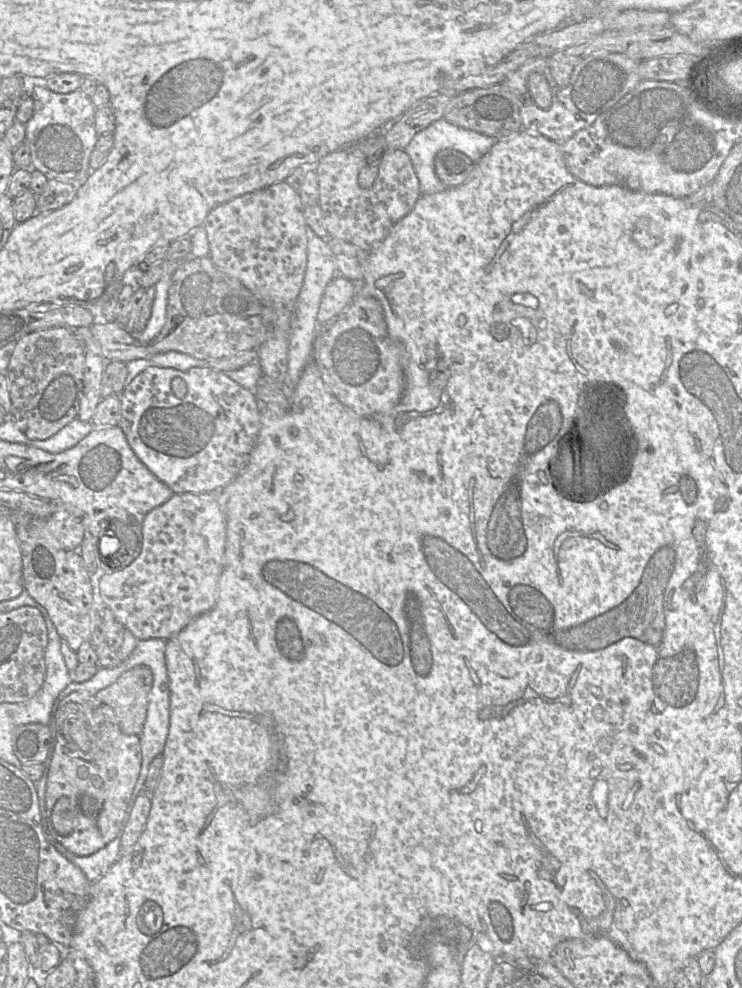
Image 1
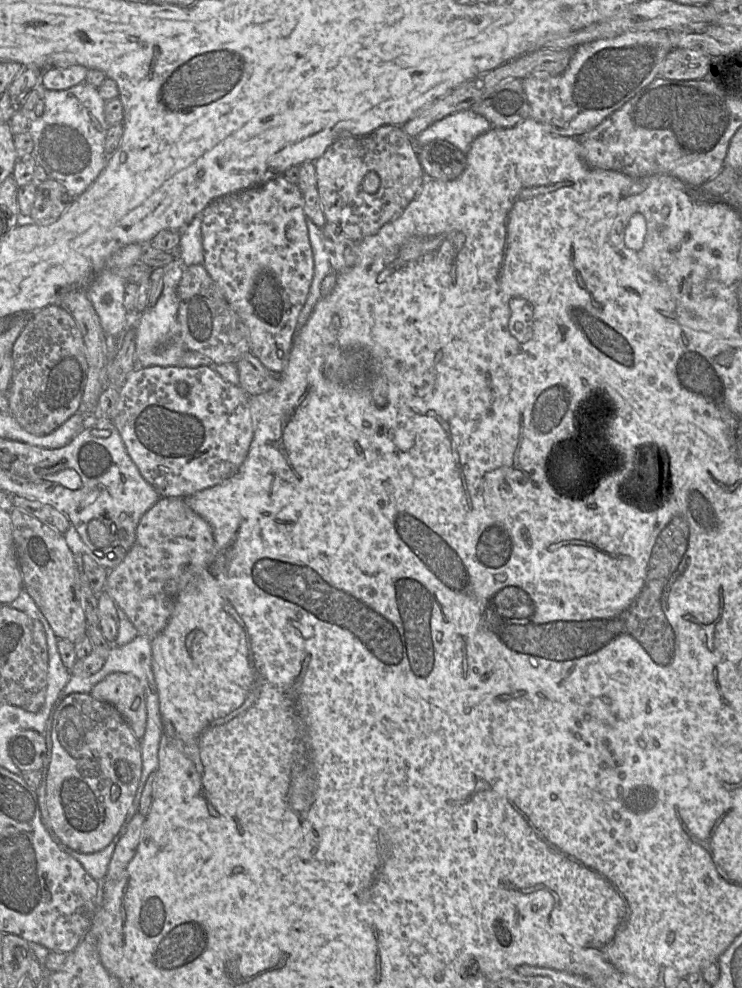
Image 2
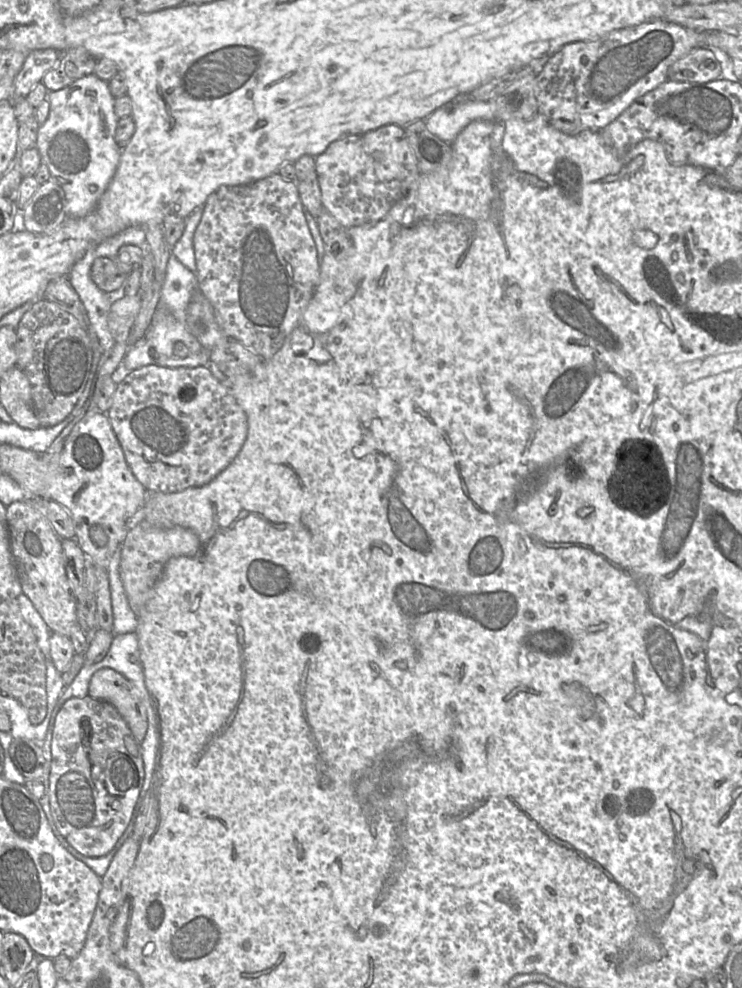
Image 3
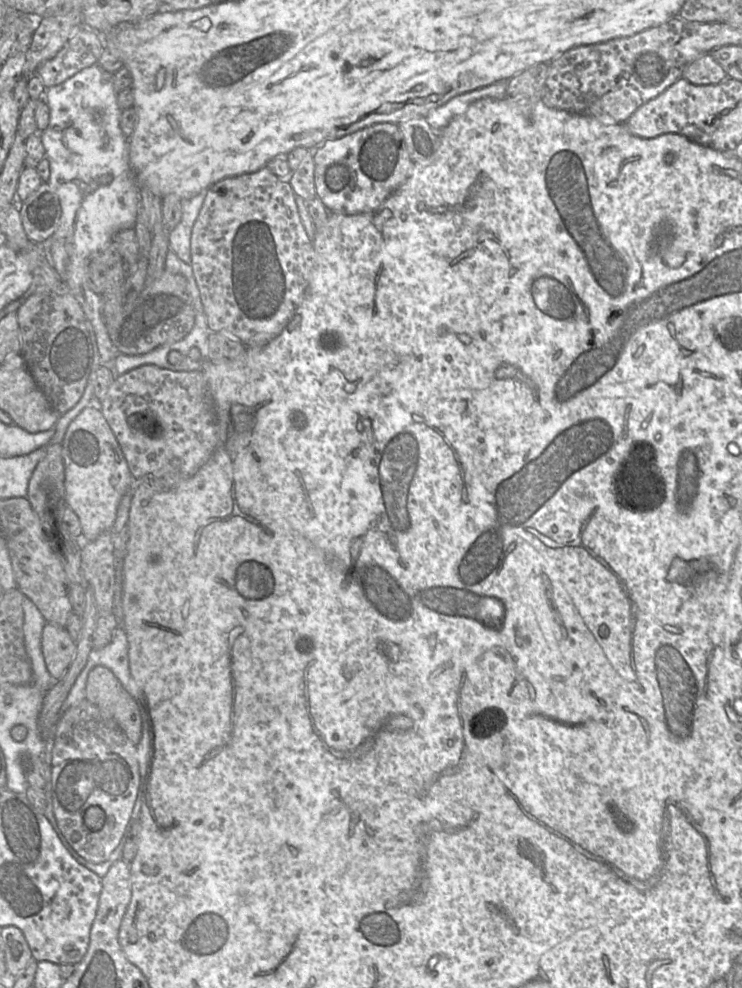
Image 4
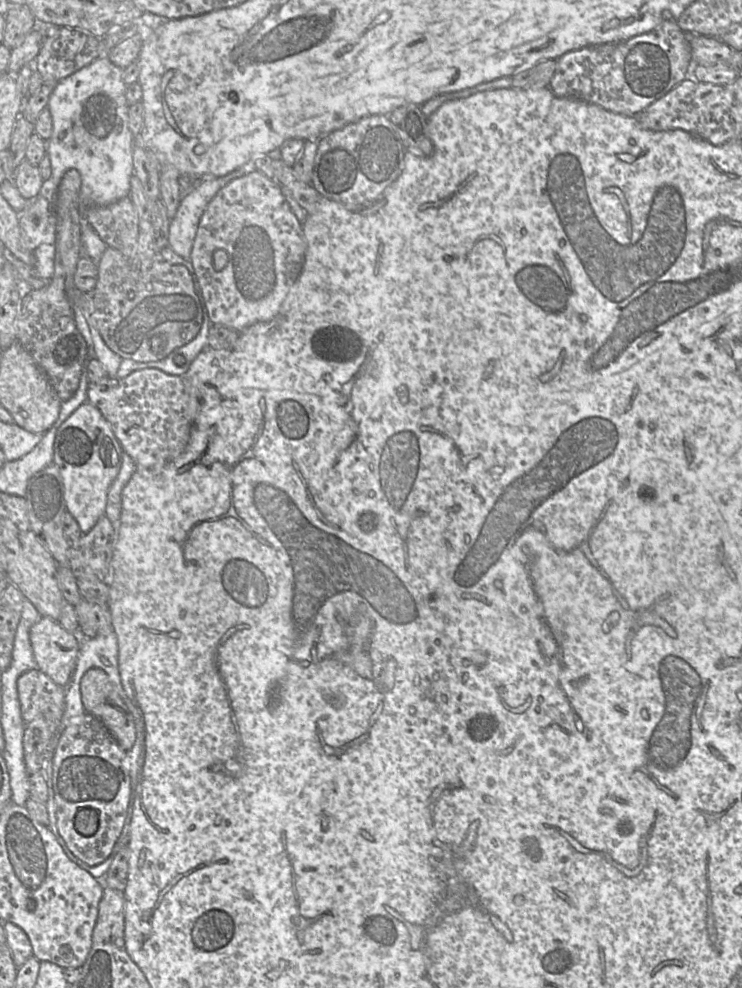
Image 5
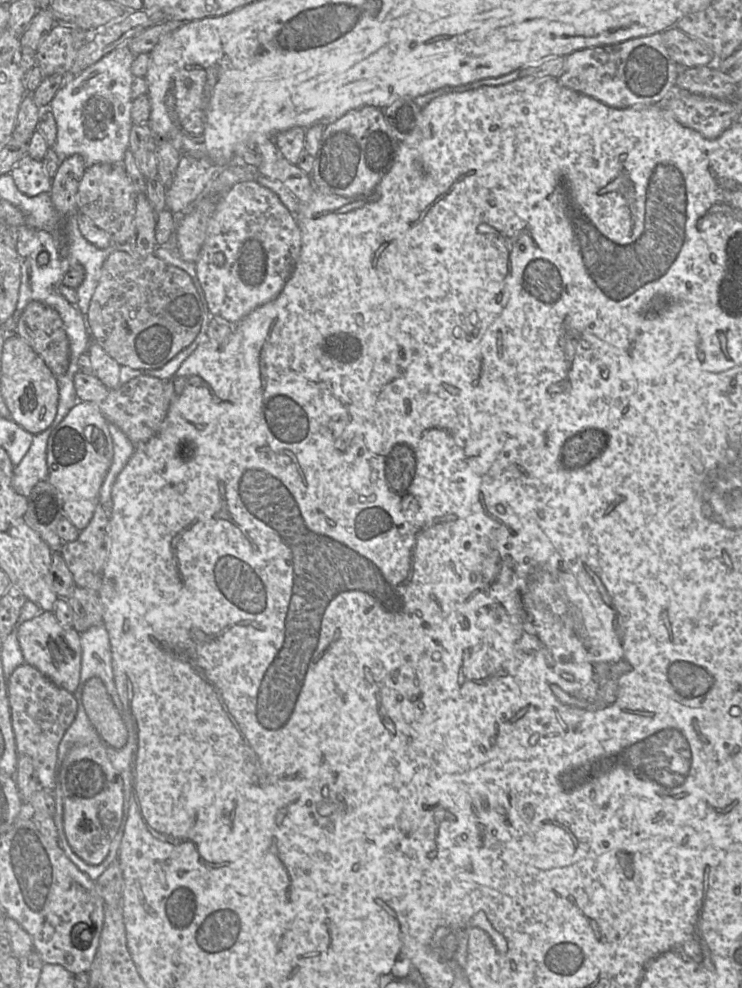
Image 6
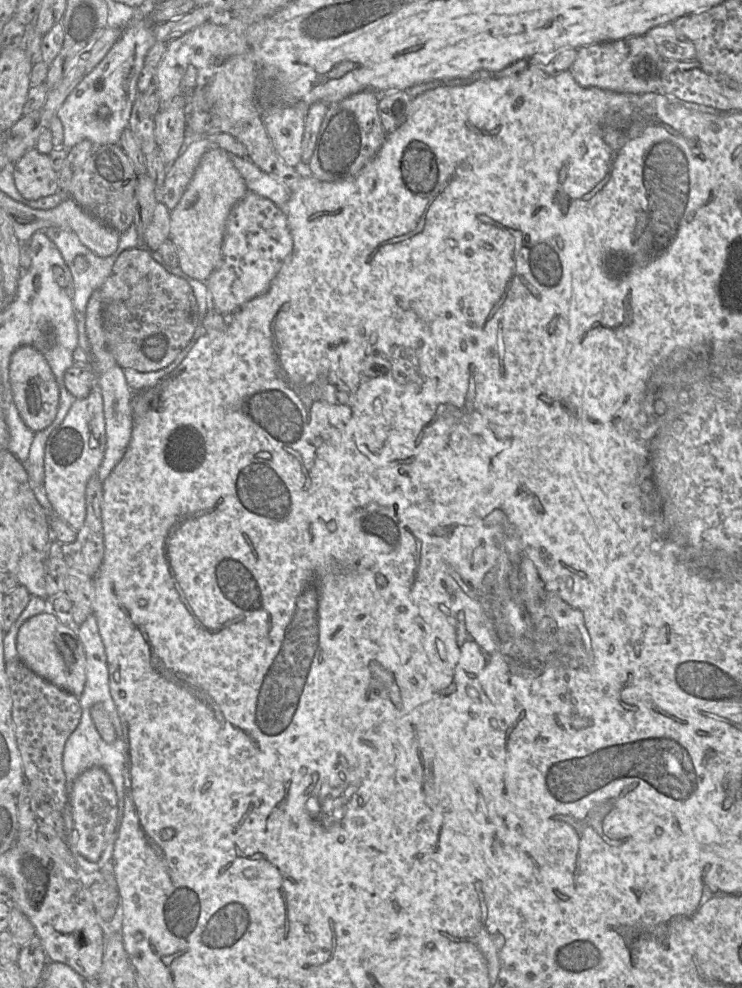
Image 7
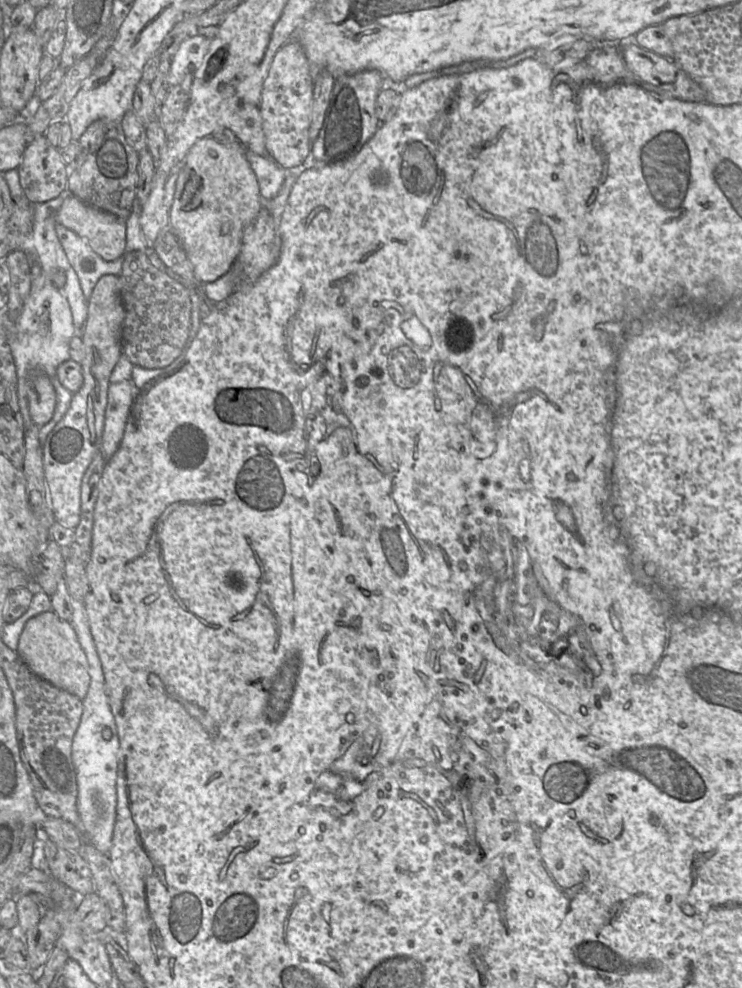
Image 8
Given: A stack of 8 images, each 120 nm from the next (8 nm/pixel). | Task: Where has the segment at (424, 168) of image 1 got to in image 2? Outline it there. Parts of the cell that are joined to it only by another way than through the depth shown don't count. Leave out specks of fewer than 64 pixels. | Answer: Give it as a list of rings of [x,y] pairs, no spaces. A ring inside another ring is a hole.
[[[470,109],[458,111],[443,117],[442,119],[432,123],[429,127],[423,130],[416,138],[413,138],[416,154],[417,149],[435,140],[446,140],[456,146],[460,151],[467,154],[470,150],[472,142],[481,134],[486,133],[492,128],[491,123],[473,112]]]

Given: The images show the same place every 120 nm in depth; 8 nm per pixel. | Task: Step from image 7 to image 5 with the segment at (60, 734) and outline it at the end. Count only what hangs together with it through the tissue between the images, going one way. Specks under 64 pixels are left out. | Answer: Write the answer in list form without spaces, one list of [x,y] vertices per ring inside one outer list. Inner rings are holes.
[[[31,669],[24,672],[17,679],[17,692],[24,723],[28,724],[37,718],[43,718],[53,736],[65,709],[65,687],[54,683],[39,669]]]

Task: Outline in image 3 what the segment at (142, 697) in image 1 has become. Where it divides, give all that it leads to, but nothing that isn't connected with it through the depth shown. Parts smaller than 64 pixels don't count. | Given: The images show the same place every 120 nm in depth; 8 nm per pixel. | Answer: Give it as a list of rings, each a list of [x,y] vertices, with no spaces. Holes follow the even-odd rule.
[[[102,668],[91,677],[88,695],[111,704],[141,744],[148,728],[147,712],[139,692],[129,680],[112,668]]]

